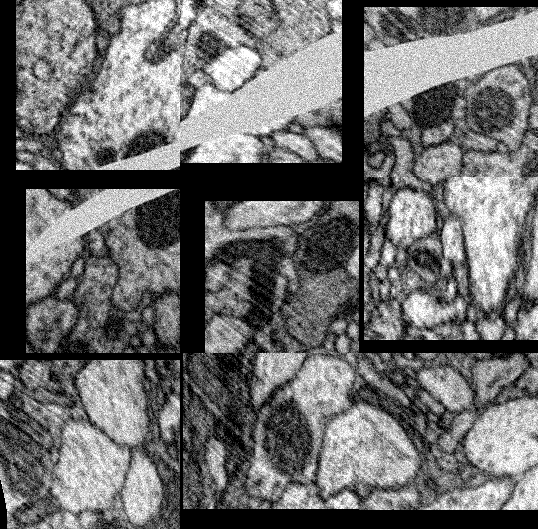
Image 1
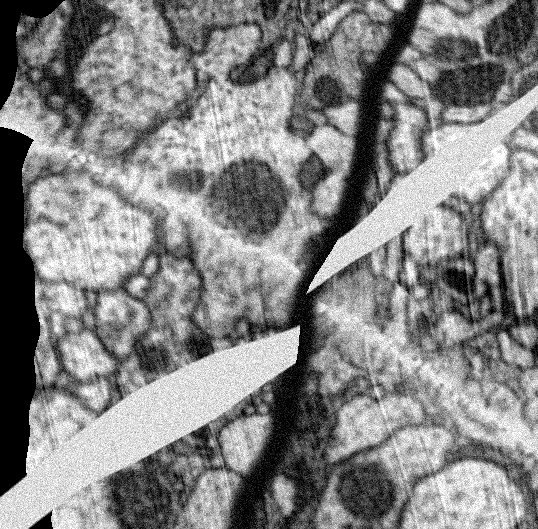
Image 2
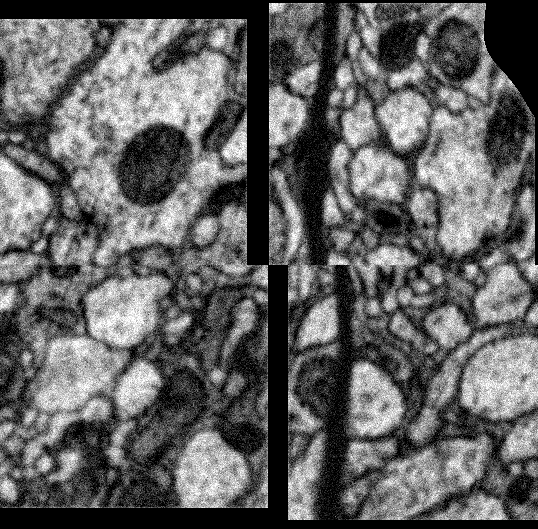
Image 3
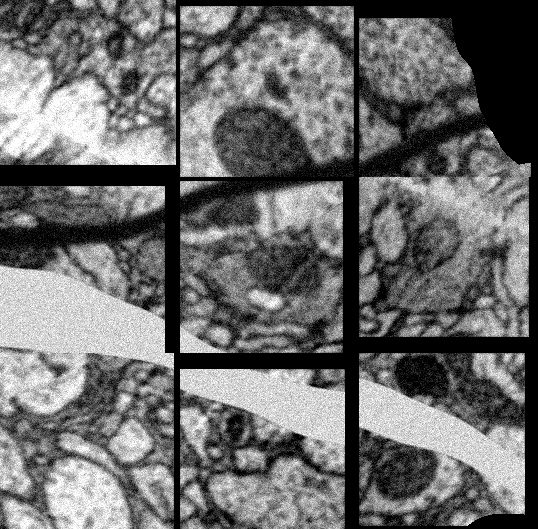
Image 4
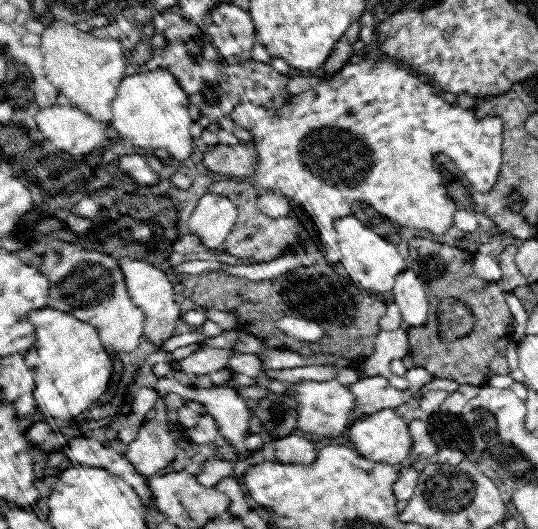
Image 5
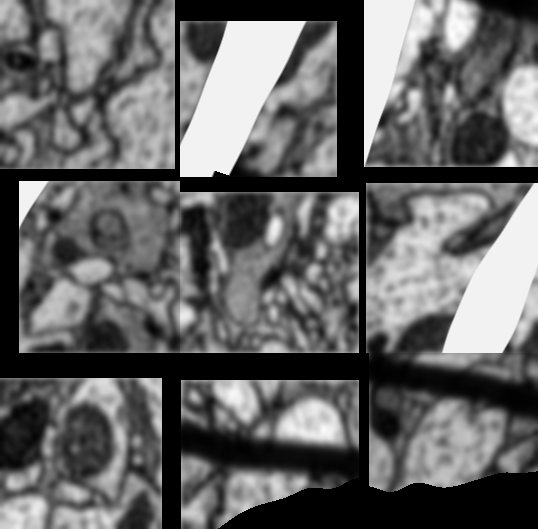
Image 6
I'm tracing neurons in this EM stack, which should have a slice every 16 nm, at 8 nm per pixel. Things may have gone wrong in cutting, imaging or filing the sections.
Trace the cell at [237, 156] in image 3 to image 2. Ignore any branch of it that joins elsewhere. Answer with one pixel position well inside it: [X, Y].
[330, 156]

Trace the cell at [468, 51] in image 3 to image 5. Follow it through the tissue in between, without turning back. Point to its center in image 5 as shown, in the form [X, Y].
[454, 499]

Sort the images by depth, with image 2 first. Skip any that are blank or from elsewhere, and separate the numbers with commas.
2, 1, 6, 4, 5, 3

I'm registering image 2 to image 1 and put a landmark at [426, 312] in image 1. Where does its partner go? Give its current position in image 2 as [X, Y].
[460, 329]

